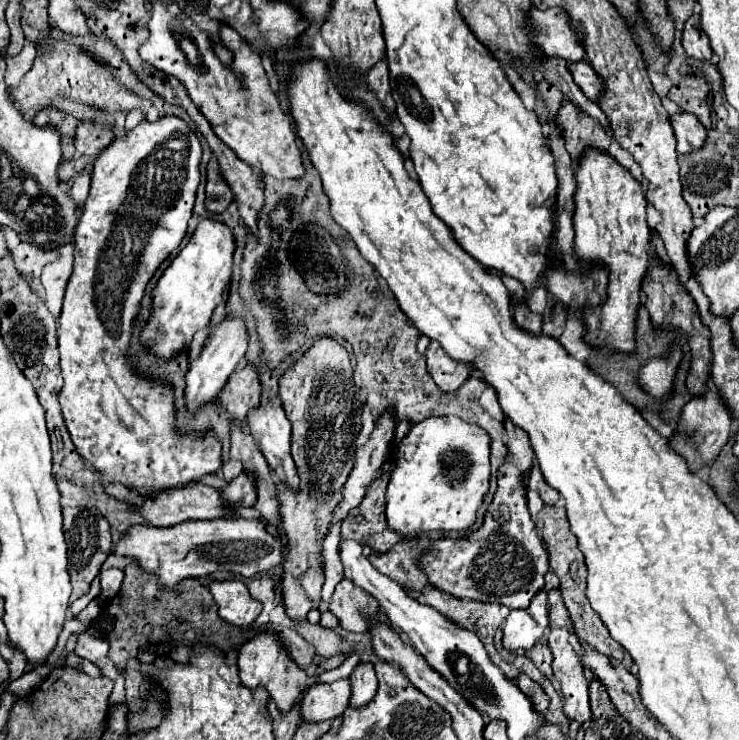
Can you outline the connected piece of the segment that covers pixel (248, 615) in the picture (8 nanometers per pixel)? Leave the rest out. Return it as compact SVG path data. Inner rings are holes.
M210 582L208 590L214 596L220 618L230 624L250 626L262 612L262 604L250 596L244 582Z

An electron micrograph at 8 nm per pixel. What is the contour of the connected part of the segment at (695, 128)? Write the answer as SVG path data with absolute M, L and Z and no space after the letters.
M688 112L674 114L670 122L676 134L678 154L690 154L694 150L700 150L706 144L708 130L702 126L702 122L694 114L688 114Z

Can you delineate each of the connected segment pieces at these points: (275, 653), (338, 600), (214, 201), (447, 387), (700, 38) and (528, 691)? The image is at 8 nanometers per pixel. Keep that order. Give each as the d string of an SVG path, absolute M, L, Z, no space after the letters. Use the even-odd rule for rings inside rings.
M264 632L264 634L258 634L256 638L250 638L248 644L244 644L240 648L240 654L238 654L238 672L240 672L242 686L246 686L246 688L264 686L268 690L268 694L270 694L270 700L276 702L278 710L280 712L288 712L288 710L292 710L294 702L300 700L304 690L308 690L314 684L331 683L335 680L348 678L359 662L359 655L352 654L337 668L327 671L320 676L309 676L306 674L306 670L298 668L288 658L288 652L284 650L284 646L280 646L280 640L272 632Z
M342 580L332 596L330 612L338 616L340 626L350 632L366 632L368 618L374 618L379 609L377 600L350 580Z
M212 156L208 162L208 182L206 182L206 210L212 214L220 214L228 208L228 204L234 202L234 196L228 188L228 184L222 180L218 162Z
M436 340L430 342L426 350L426 360L428 360L428 372L432 374L438 388L444 392L460 388L464 380L470 376L470 372L474 370L474 366L470 364L466 366L466 362L452 360Z
M694 14L688 18L688 22L684 26L684 34L682 34L682 46L690 58L696 58L696 60L710 60L712 58L714 52L710 48L710 40L700 30L700 16Z
M520 674L514 682L516 682L516 686L530 698L530 702L532 702L532 706L534 706L536 712L544 712L544 710L548 708L548 696L546 696L544 690L542 690L536 682L532 682L526 674Z

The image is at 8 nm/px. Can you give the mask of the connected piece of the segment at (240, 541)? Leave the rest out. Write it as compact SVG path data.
M224 516L216 520L188 520L168 528L154 528L150 524L130 526L114 544L112 554L136 560L142 570L156 574L162 586L176 588L186 578L200 578L218 570L254 578L282 564L284 546L286 536L282 534L282 540L278 540L268 534L264 520Z

